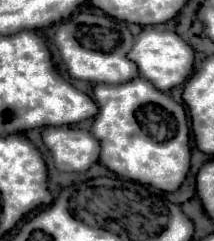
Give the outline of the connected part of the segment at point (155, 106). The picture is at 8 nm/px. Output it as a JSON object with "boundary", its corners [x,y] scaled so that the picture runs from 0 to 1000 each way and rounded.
{"boundary":[[[626,320],[617,336],[570,353],[458,344],[439,361],[439,427],[458,436],[458,469],[421,544],[467,585],[467,676],[561,734],[710,768],[748,793],[822,793],[869,743],[869,718],[888,710],[888,535],[869,510],[860,444],[822,427],[785,386],[738,378],[710,344],[673,336],[664,320]]]}

